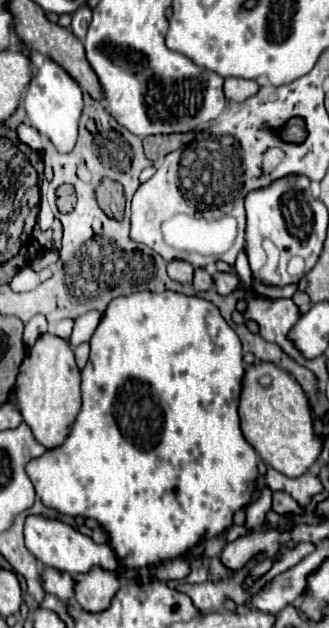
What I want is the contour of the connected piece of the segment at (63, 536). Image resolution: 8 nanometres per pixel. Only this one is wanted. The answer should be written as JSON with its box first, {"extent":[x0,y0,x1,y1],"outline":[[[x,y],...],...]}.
{"extent":[25,515,119,573],"outline":[[[29,515],[25,519],[25,545],[43,565],[67,573],[85,573],[95,565],[101,565],[103,569],[115,569],[119,565],[115,551],[107,543],[97,545],[91,537],[85,537],[71,525],[43,515]]]}

